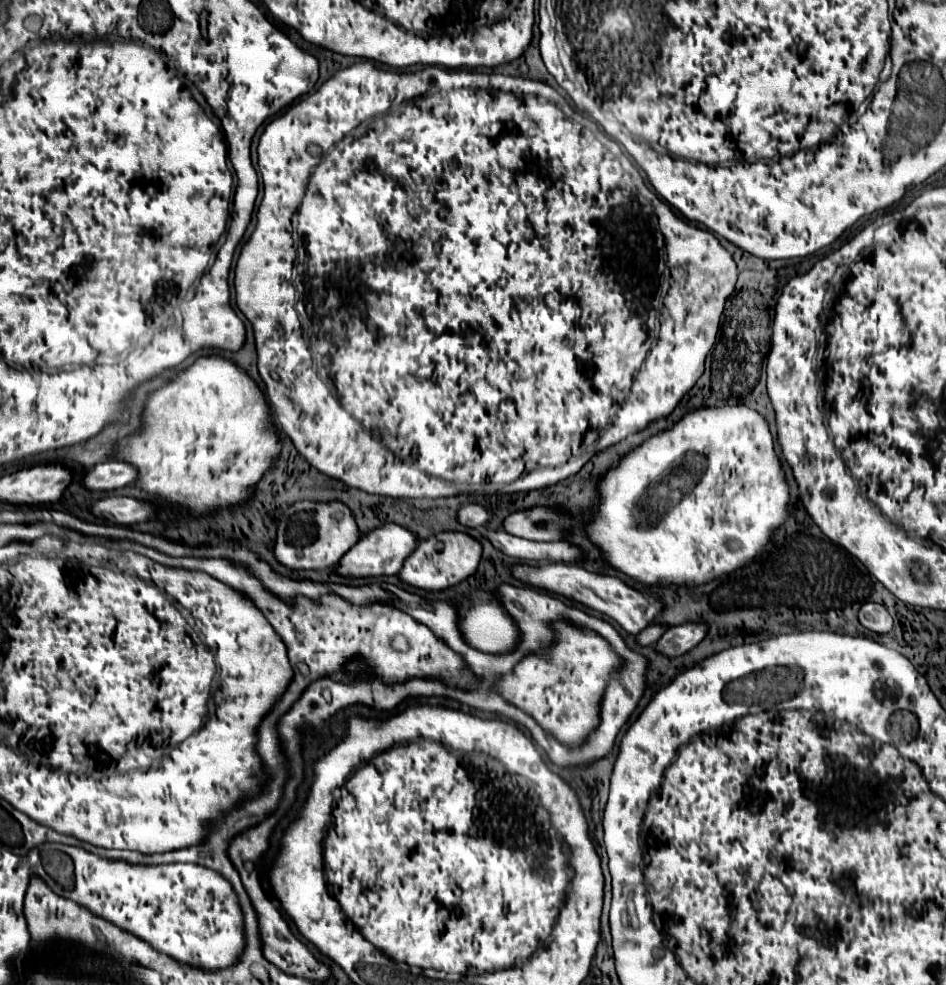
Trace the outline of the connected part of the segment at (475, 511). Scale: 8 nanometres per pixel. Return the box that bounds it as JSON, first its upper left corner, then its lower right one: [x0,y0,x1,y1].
[457,505,489,527]

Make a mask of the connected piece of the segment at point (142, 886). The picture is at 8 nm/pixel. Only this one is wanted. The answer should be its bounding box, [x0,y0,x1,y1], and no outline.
[63,847,245,969]

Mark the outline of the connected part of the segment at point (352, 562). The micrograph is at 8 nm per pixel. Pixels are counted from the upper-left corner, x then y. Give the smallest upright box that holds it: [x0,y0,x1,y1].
[335,523,417,579]

